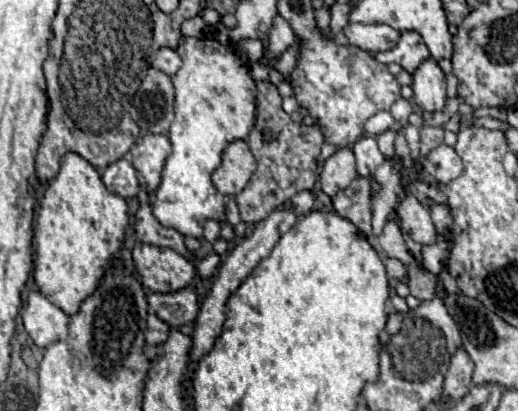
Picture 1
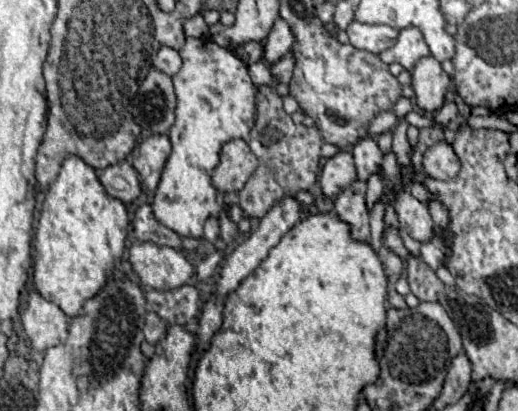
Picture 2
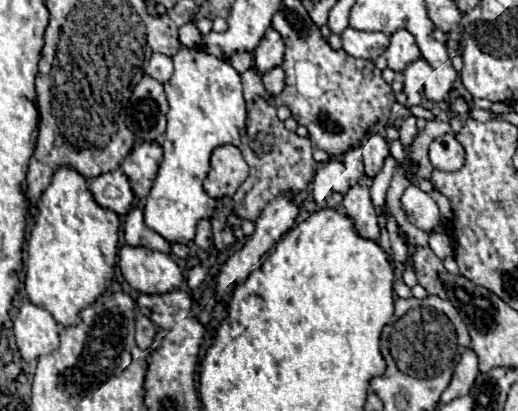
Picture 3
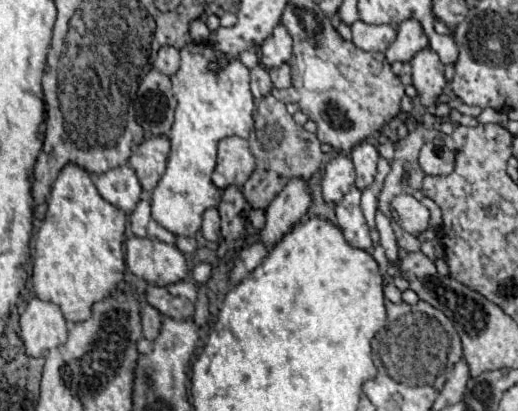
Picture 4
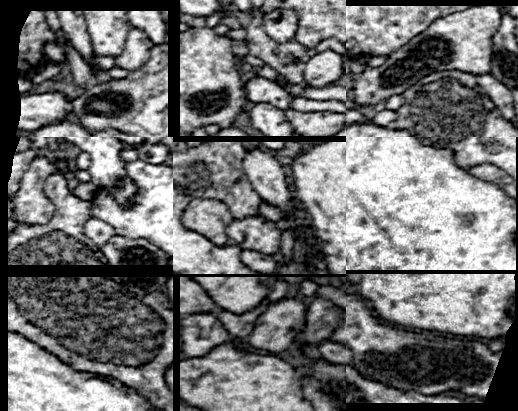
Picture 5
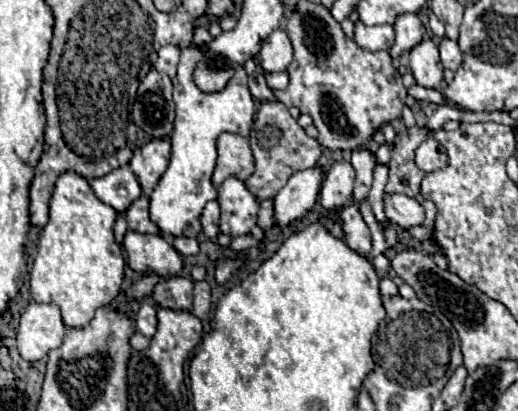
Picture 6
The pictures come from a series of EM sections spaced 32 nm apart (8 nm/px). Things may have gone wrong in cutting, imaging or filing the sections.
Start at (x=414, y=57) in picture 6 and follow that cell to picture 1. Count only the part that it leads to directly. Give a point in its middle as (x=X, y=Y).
(x=429, y=82)

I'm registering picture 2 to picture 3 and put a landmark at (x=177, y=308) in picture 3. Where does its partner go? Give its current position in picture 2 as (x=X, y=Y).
(x=185, y=301)

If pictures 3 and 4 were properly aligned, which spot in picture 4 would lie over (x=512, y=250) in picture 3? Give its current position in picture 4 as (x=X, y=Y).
(x=504, y=257)

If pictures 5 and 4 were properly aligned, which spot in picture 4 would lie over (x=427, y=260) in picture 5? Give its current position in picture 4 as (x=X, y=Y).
(x=263, y=386)

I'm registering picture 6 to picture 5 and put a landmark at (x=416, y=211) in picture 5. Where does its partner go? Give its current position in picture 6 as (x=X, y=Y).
(x=305, y=359)

